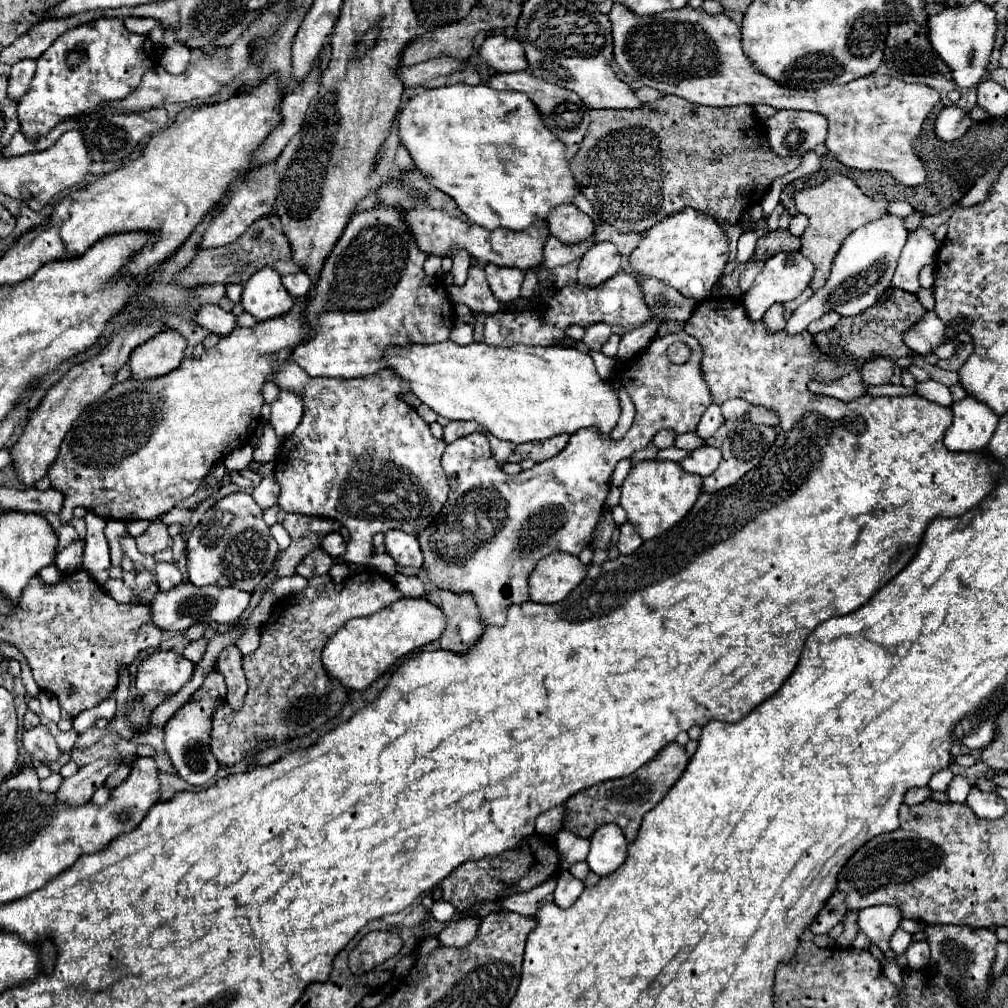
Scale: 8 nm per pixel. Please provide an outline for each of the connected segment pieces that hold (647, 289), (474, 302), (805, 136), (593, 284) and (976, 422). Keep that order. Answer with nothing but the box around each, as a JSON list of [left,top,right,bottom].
[[641,278,697,322],[447,264,499,314],[765,110,827,156],[577,242,621,288],[945,396,999,452]]

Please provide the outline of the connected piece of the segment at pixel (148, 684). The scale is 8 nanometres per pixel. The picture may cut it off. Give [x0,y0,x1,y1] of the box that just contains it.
[137,652,195,696]

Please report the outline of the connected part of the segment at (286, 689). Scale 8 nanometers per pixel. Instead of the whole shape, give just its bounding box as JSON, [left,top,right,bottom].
[211,572,401,764]

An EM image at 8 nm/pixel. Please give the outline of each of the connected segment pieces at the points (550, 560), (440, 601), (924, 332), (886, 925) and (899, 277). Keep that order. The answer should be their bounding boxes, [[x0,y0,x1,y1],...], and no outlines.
[[529,552,587,604],[427,590,483,652],[903,312,953,354],[857,906,901,956],[893,230,939,292]]

